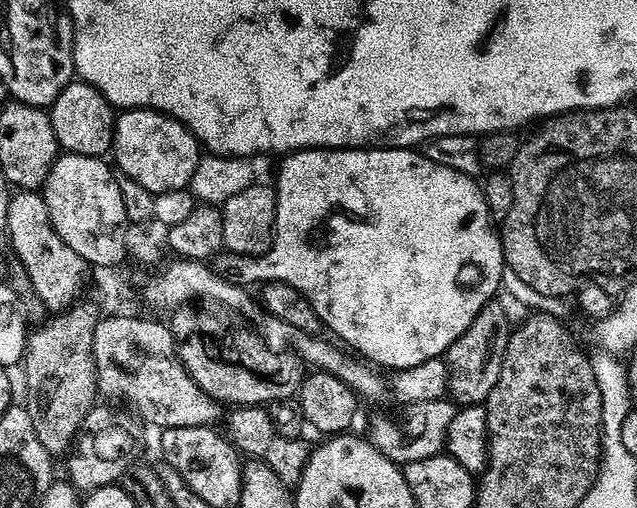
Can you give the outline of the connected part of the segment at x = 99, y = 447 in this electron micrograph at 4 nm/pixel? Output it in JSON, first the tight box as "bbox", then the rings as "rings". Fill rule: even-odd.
{"bbox":[66,405,135,492],"rings":[[[96,405],[85,416],[79,434],[75,437],[73,449],[66,455],[67,474],[66,481],[70,482],[80,492],[90,492],[102,486],[114,486],[123,475],[132,469],[131,461],[135,458],[135,434],[127,427],[127,422],[119,414],[114,414],[106,405]]]}

